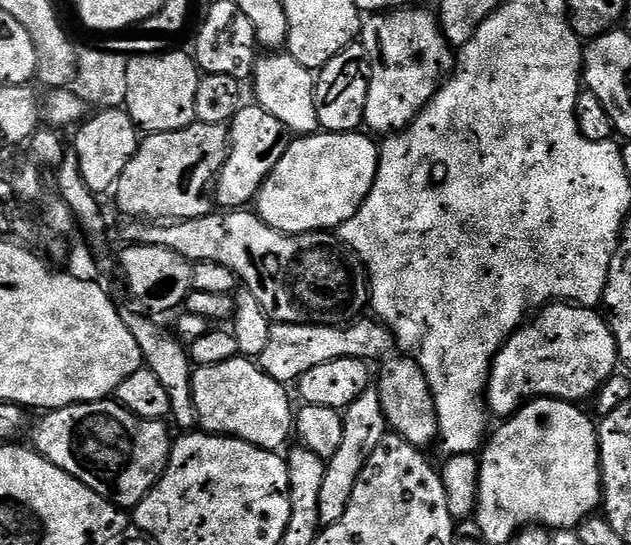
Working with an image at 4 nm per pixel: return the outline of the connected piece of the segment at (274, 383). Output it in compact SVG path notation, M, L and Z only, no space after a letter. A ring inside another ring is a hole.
M242 354L212 366L198 366L190 377L188 400L194 403L198 415L197 427L201 431L219 436L233 436L269 449L282 432L282 419L286 416L286 392L279 381L272 379L259 368L253 359L245 360Z

